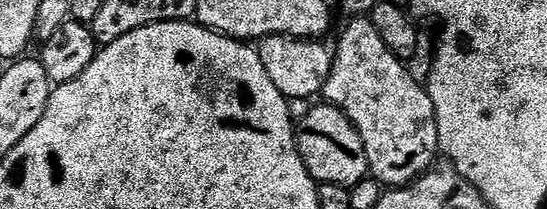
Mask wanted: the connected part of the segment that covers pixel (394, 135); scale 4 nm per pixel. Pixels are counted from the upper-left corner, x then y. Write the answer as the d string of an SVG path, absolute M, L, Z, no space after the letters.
M354 16L347 21L344 33L340 36L332 52L332 69L322 93L323 99L335 108L341 108L358 130L364 143L368 171L371 179L385 189L404 188L423 176L437 163L440 143L438 142L438 122L434 114L434 102L427 87L420 84L404 69L405 61L391 52L386 46L374 22L368 16Z

